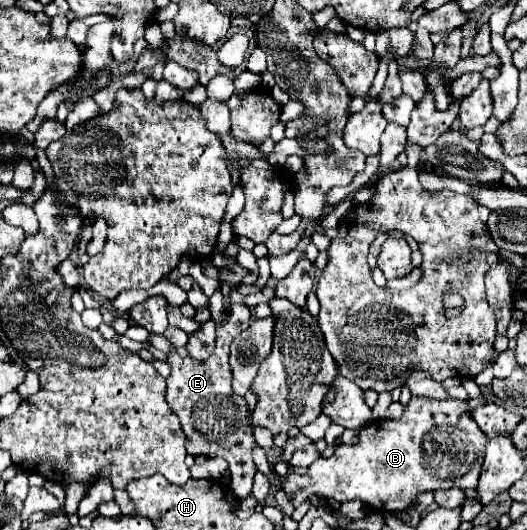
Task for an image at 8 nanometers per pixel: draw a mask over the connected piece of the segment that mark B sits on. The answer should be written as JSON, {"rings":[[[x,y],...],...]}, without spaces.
{"rings":[[[412,396],[400,420],[372,420],[366,428],[360,430],[358,438],[360,440],[354,446],[340,444],[334,450],[332,458],[318,458],[308,466],[308,472],[304,476],[294,472],[288,474],[284,492],[288,494],[294,508],[300,506],[308,496],[316,494],[322,498],[332,498],[336,502],[362,500],[378,512],[402,512],[416,502],[418,494],[428,490],[448,490],[452,486],[462,490],[476,488],[484,446],[488,442],[486,434],[470,418],[470,408],[464,400],[426,400],[418,396]]]}

